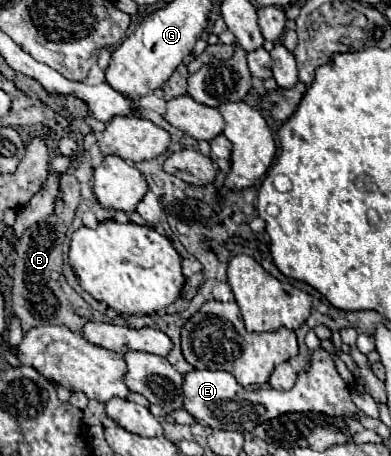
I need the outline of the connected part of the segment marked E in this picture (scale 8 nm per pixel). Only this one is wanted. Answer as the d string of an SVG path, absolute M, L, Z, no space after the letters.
M324 349L312 353L312 363L308 365L306 373L300 373L296 385L288 391L274 391L268 387L244 389L228 371L194 369L184 375L182 393L184 393L182 407L196 421L206 423L214 431L216 429L254 431L256 425L262 425L264 421L270 421L282 413L292 413L292 411L318 411L330 417L344 417L344 419L358 415L358 409L350 399L348 385L338 375L330 353Z

